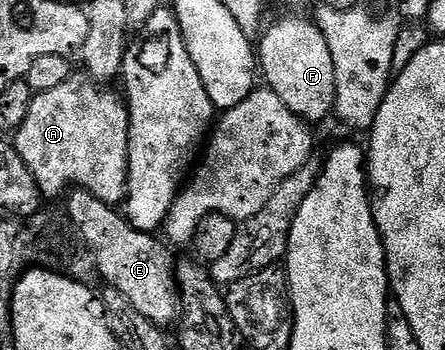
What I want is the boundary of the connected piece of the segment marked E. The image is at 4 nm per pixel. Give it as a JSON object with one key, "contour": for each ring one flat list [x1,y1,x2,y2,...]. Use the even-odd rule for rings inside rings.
{"contour":[[77,188,69,196,68,216,87,248,91,248,104,285,123,292,123,296,127,296,127,300,131,300,133,307,139,311,139,316,162,328,169,328,172,322,174,325,181,313,174,251,156,233,148,234,132,226,120,209,108,206,90,190]]}

